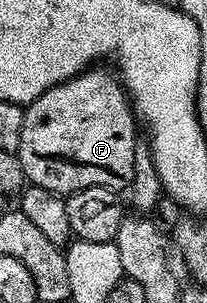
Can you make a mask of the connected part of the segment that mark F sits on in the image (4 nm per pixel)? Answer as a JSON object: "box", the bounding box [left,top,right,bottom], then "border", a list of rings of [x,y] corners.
{"box":[18,68,138,196],"border":[[[89,68],[77,78],[66,80],[29,102],[22,120],[22,144],[18,151],[24,177],[31,185],[67,196],[95,186],[120,192],[131,187],[134,180],[134,152],[138,145],[138,119],[131,101],[117,75],[111,69]]]}

